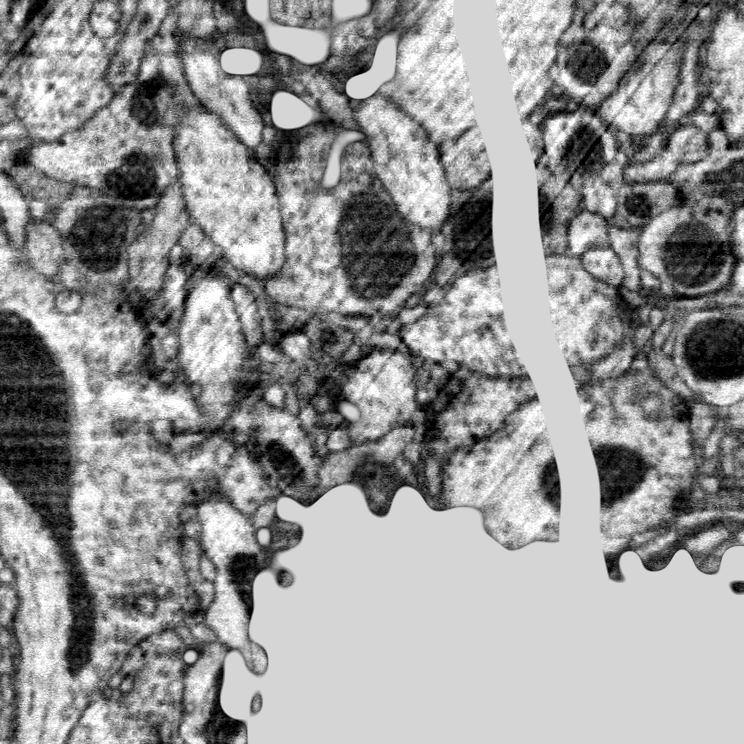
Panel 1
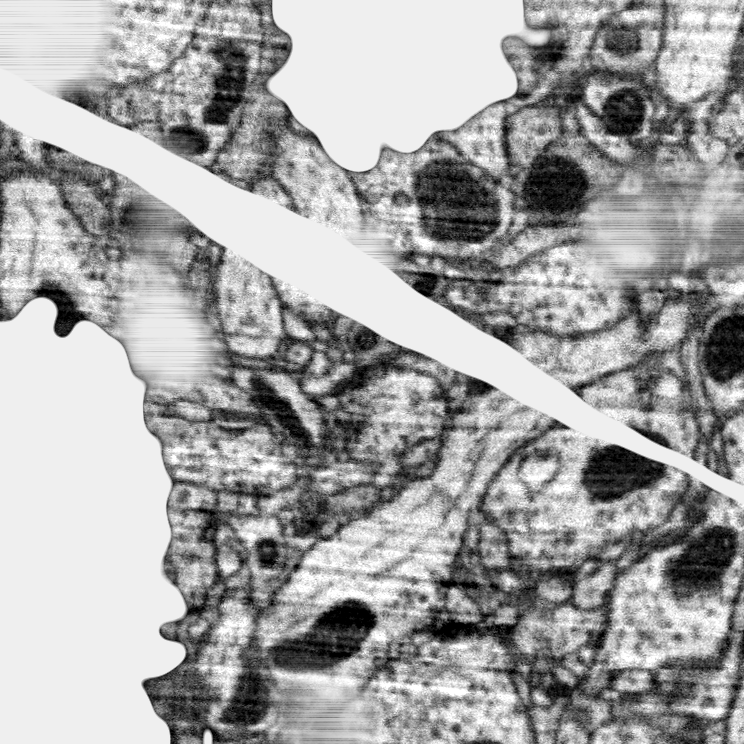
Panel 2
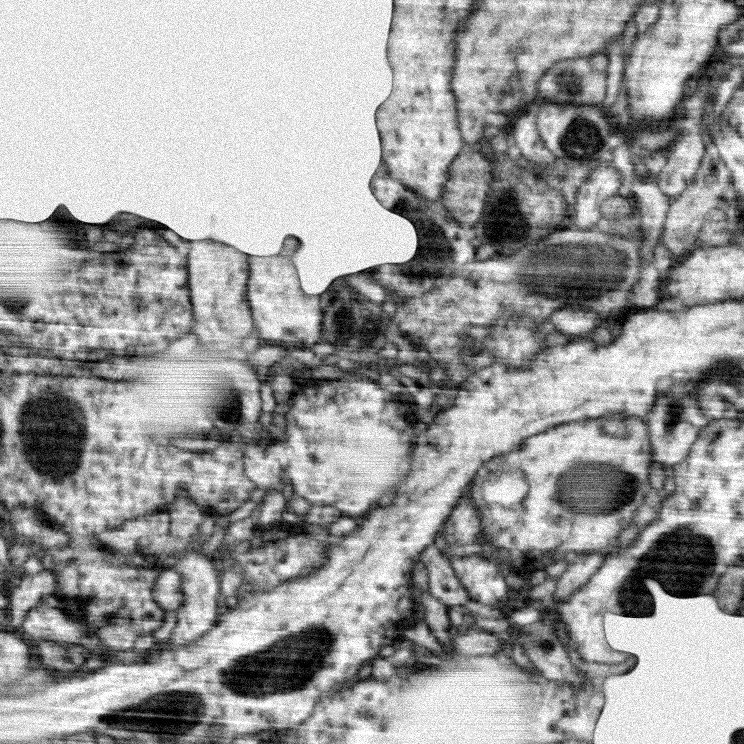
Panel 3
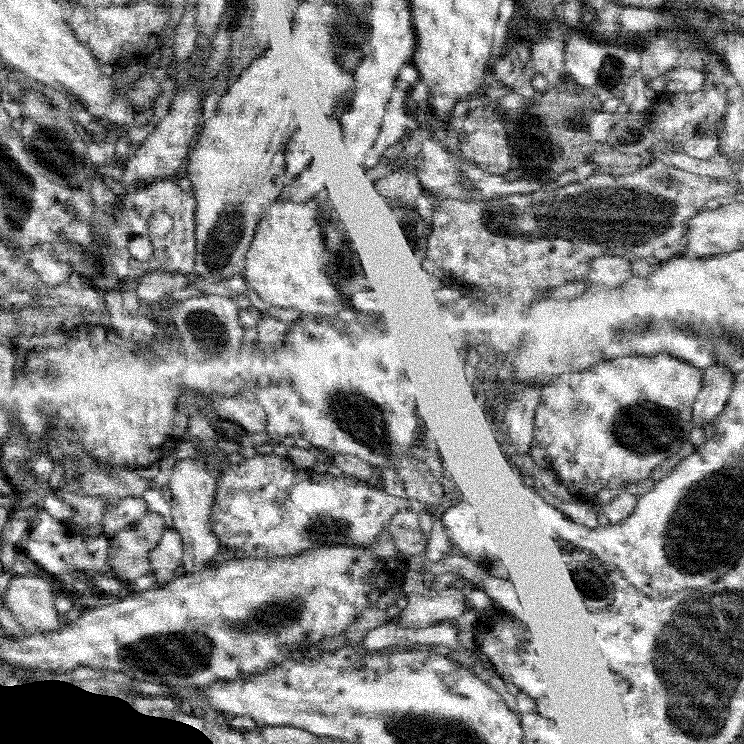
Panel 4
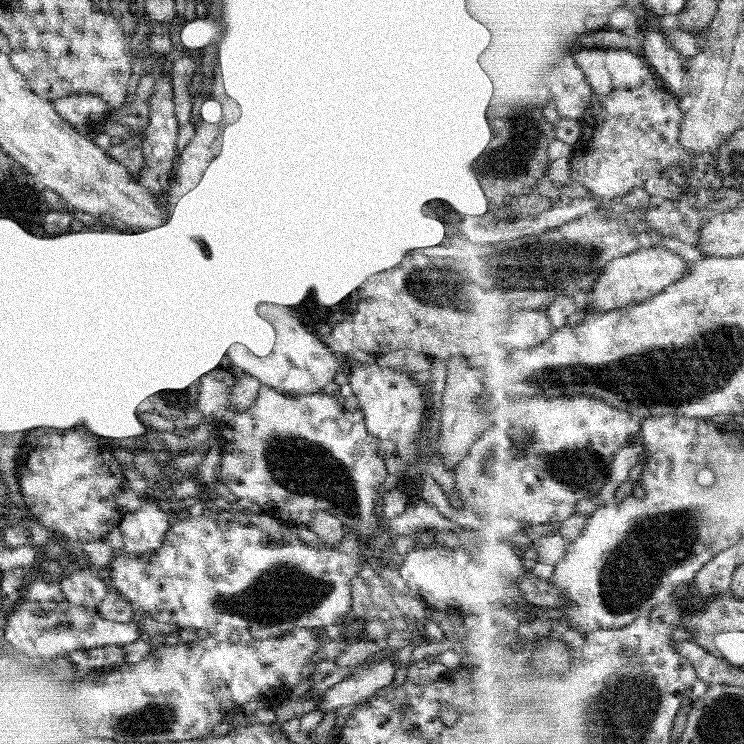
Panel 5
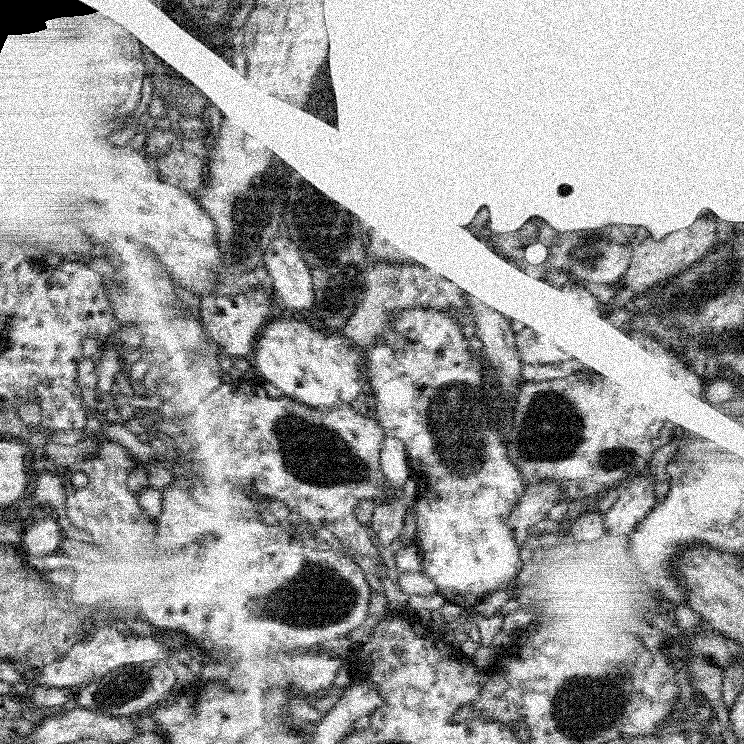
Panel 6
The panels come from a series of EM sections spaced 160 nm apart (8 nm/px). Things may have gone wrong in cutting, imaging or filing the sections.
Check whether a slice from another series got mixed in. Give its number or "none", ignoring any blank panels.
none

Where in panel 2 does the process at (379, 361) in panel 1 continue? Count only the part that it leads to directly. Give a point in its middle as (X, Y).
(393, 408)

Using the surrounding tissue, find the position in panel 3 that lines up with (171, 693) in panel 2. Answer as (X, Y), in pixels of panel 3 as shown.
(136, 712)

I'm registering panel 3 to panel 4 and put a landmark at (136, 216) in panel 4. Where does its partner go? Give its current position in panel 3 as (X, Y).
(134, 276)

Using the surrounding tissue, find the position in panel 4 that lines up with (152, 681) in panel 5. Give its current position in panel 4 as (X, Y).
(183, 616)

